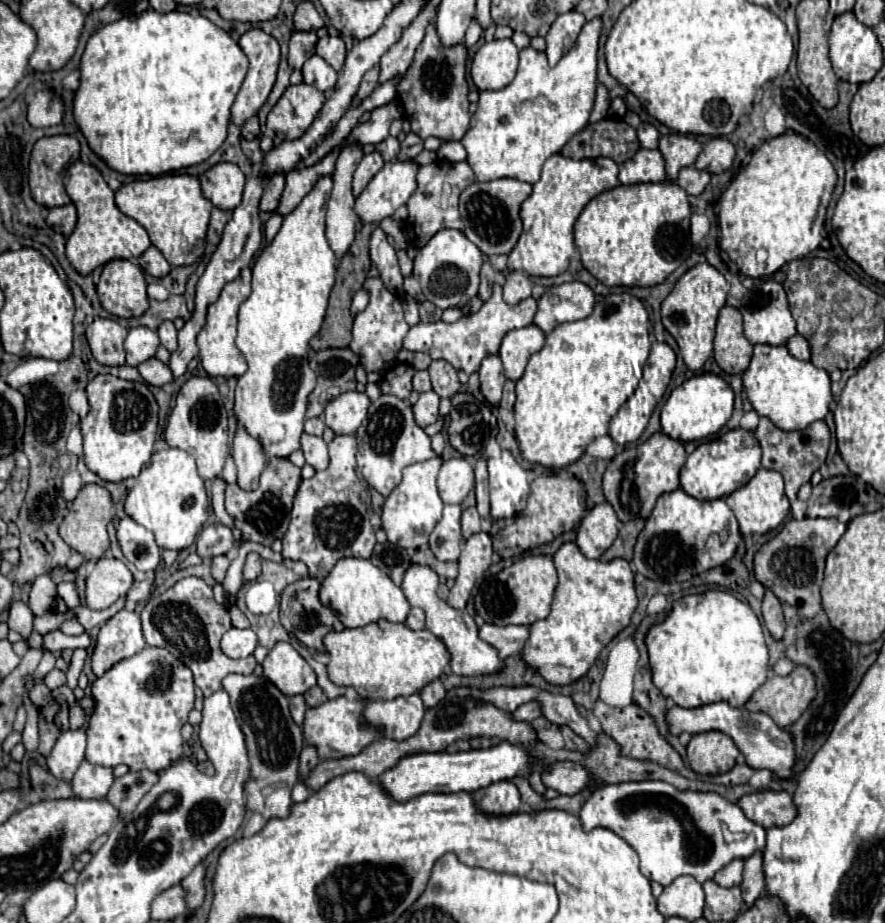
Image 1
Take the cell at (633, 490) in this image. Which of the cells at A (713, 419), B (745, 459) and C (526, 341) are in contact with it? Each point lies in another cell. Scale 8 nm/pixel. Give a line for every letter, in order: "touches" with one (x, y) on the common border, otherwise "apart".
A: touches (671, 437)
B: touches (679, 472)
C: apart

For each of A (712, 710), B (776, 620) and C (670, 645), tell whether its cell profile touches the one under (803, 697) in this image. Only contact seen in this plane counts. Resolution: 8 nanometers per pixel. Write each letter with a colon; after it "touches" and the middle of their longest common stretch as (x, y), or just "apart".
A: touches (765, 714)
B: apart
C: touches (756, 690)

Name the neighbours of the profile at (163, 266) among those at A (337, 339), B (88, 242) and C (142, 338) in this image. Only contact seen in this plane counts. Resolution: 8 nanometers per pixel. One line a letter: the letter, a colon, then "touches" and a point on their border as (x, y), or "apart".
A: apart
B: touches (143, 251)
C: apart

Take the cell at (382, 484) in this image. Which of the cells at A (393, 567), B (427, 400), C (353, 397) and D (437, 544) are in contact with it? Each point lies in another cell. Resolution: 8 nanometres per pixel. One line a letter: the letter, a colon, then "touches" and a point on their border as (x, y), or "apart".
A: apart
B: touches (415, 419)
C: touches (364, 418)
D: apart

